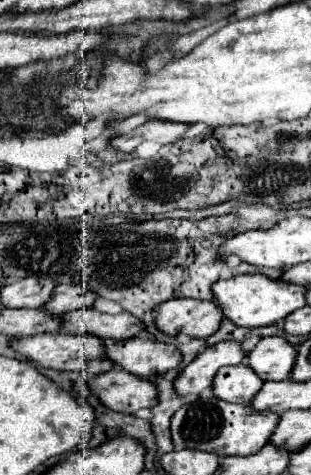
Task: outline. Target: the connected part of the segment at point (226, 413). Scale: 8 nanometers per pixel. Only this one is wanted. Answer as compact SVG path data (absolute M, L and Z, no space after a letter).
M220 398L196 400L178 408L172 416L172 442L174 448L190 448L204 450L224 456L246 456L256 454L264 444L268 444L270 436L278 426L280 416L276 412L258 412L250 404L230 404Z

